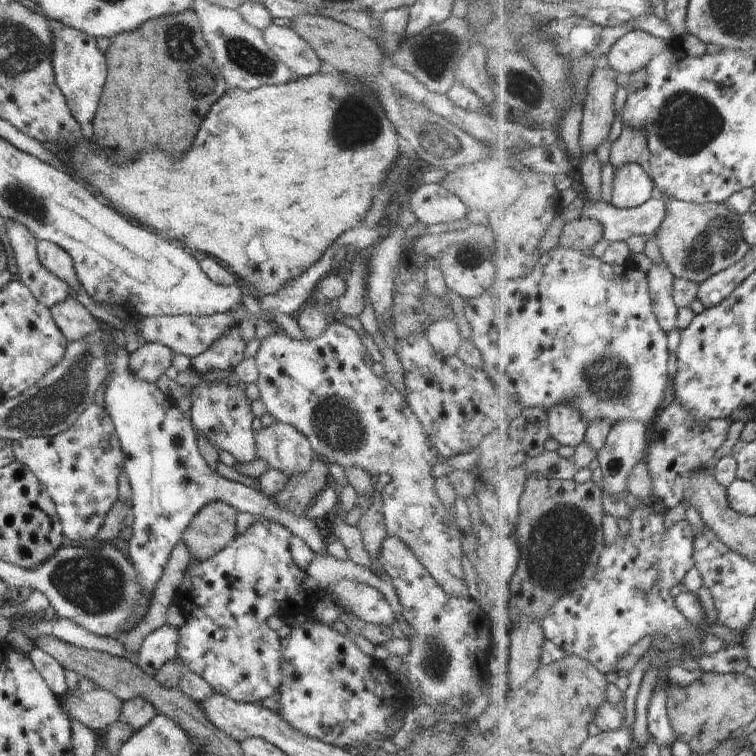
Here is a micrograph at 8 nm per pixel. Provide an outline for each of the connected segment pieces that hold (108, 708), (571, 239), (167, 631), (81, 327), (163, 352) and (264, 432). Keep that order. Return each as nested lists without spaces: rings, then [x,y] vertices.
[[[98,687],[91,692],[82,692],[78,689],[76,692],[72,692],[72,696],[66,694],[58,699],[60,700],[64,711],[69,716],[72,716],[74,720],[78,720],[80,724],[87,726],[92,730],[104,730],[107,726],[117,722],[120,716],[122,716],[120,710],[122,710],[124,701],[116,698],[112,692],[108,692],[107,690]]]
[[[582,216],[576,221],[570,221],[563,228],[558,246],[574,250],[593,250],[594,246],[604,240],[606,228],[599,219]]]
[[[165,624],[148,634],[137,651],[138,668],[154,677],[158,669],[175,658],[178,648],[178,628]]]
[[[68,296],[64,302],[52,306],[50,312],[68,342],[82,340],[82,338],[94,334],[101,322],[92,316],[85,306],[82,306],[78,298],[71,296]]]
[[[142,342],[138,349],[129,354],[128,368],[134,376],[142,378],[142,382],[156,382],[172,365],[175,352],[160,343]]]
[[[277,421],[272,426],[262,426],[260,430],[253,431],[256,441],[256,459],[262,459],[270,469],[284,472],[289,477],[308,472],[314,459],[318,458],[310,446],[310,442],[304,438],[304,434],[300,434],[289,424]]]

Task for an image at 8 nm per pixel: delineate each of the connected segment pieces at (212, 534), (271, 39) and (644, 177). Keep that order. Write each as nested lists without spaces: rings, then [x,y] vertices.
[[[223,502],[203,506],[182,532],[181,539],[190,555],[188,564],[204,562],[218,554],[236,534],[238,510]]]
[[[270,25],[263,32],[268,48],[298,77],[309,77],[323,70],[314,49],[292,28]]]
[[[632,162],[615,170],[612,203],[618,208],[634,208],[658,195],[658,188],[649,172],[640,163]]]

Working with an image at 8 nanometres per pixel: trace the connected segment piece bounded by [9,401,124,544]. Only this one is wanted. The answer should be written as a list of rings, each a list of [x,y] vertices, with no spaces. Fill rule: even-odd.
[[[94,401],[65,431],[49,437],[28,437],[9,442],[15,460],[24,464],[52,498],[62,532],[70,542],[89,544],[100,532],[114,502],[118,500],[118,476],[124,453],[108,411]]]

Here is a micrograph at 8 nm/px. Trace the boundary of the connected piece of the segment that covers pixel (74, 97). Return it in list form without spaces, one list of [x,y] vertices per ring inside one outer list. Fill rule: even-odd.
[[[46,14],[43,15],[52,28],[51,61],[56,86],[62,91],[70,112],[79,124],[89,123],[98,108],[100,94],[102,94],[106,82],[107,62],[104,54],[100,52],[96,46],[96,39],[92,36],[88,36],[76,28],[64,26],[62,22],[48,18]]]

